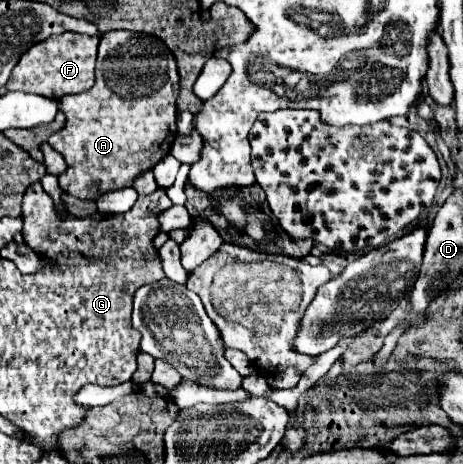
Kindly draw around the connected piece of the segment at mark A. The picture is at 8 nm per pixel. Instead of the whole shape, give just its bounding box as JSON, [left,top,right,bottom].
[48,31,179,201]

